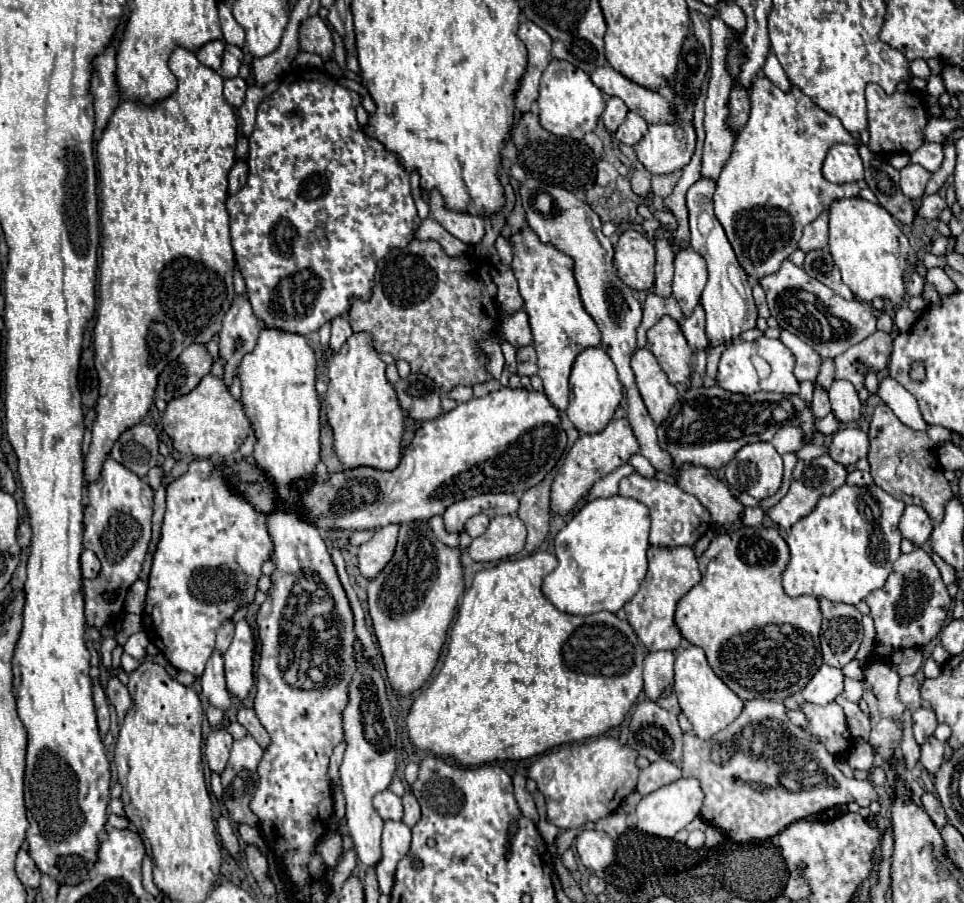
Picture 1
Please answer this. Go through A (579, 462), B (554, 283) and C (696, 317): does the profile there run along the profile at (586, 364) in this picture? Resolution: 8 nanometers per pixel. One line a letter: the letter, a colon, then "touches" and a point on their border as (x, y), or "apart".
A: touches (596, 433)
B: touches (570, 374)
C: apart

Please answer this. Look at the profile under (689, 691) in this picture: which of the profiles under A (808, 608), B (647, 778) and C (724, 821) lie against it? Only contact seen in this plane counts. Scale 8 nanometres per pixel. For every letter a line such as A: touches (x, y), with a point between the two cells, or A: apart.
A: touches (715, 672)
B: apart
C: touches (723, 728)

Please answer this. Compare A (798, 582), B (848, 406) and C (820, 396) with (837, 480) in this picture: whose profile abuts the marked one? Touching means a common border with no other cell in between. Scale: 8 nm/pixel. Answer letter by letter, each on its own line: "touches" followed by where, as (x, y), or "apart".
A: touches (815, 505)
B: apart
C: apart

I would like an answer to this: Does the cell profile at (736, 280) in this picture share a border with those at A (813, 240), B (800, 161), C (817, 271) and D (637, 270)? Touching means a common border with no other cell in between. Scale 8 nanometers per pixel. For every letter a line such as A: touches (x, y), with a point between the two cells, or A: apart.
A: apart
B: touches (726, 235)
C: apart
D: apart

